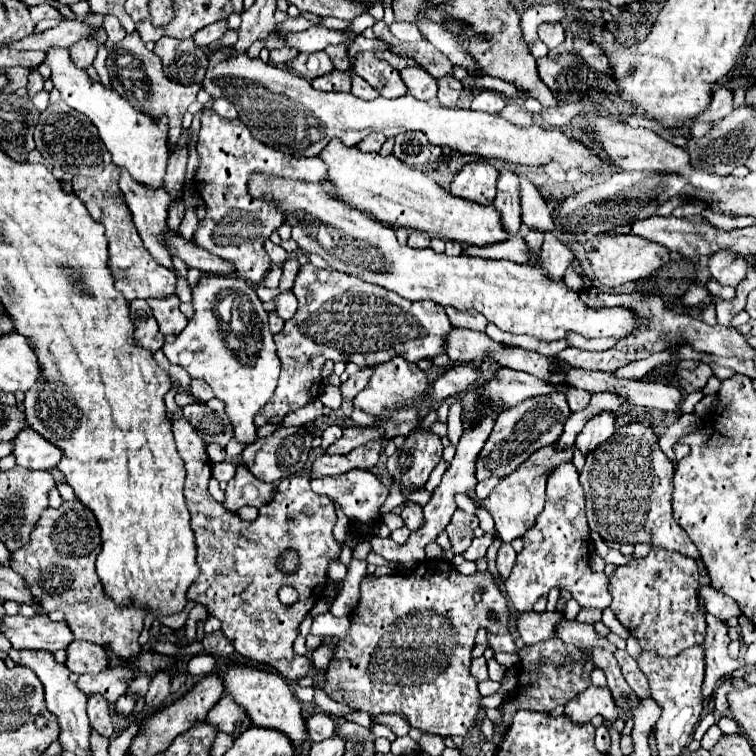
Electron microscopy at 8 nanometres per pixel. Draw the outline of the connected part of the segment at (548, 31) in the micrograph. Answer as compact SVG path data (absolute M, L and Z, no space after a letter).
M540 24L538 36L548 48L556 48L564 42L564 26L562 24Z

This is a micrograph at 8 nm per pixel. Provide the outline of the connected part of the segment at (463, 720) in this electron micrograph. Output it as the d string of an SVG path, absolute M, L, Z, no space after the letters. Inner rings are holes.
M434 558L434 560L424 560L420 562L420 566L416 566L412 570L412 574L408 576L374 576L374 574L366 574L360 582L360 600L358 606L352 610L350 614L350 628L346 632L344 638L340 638L334 646L334 654L332 660L326 668L326 676L324 676L324 692L340 702L350 706L352 710L364 710L370 716L382 714L382 712L394 712L394 714L402 714L410 726L420 728L424 732L430 734L438 734L438 736L468 736L474 728L474 722L478 718L480 712L480 692L476 688L476 680L470 674L471 654L475 647L476 630L478 628L486 628L486 632L494 632L494 634L508 634L508 622L510 622L510 614L508 614L508 604L506 598L502 596L502 592L496 588L494 578L490 576L490 572L484 574L470 574L464 576L460 574L450 562L442 560L442 558ZM480 592L482 594L482 602L474 602L472 594ZM372 676L386 676L388 682L380 682L380 680L372 680Z

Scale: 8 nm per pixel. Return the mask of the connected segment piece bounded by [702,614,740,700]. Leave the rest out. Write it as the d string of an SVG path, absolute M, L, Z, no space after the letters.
M706 614L706 640L704 640L704 650L706 650L706 678L702 684L702 698L710 700L714 694L716 682L720 682L724 676L730 676L734 670L740 668L738 660L732 660L728 656L728 630L726 624L712 614Z

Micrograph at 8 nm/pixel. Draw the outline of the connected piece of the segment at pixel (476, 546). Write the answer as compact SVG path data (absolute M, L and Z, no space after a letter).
M486 534L486 536L482 536L482 538L474 538L472 544L470 544L470 548L462 554L464 560L470 560L470 562L480 560L480 558L486 554L486 550L488 550L490 544L492 544L492 536L490 536L490 534Z

